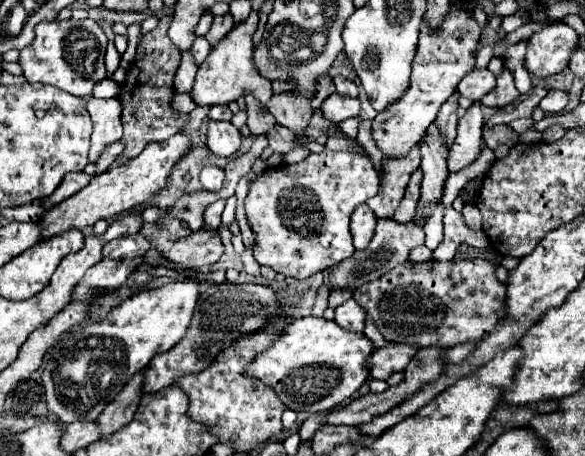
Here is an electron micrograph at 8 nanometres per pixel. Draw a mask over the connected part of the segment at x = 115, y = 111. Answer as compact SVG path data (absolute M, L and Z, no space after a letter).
M87 97L87 111L93 121L93 135L91 135L91 149L89 161L97 163L99 155L109 143L115 143L123 137L123 123L121 123L121 103L119 99L95 99Z

